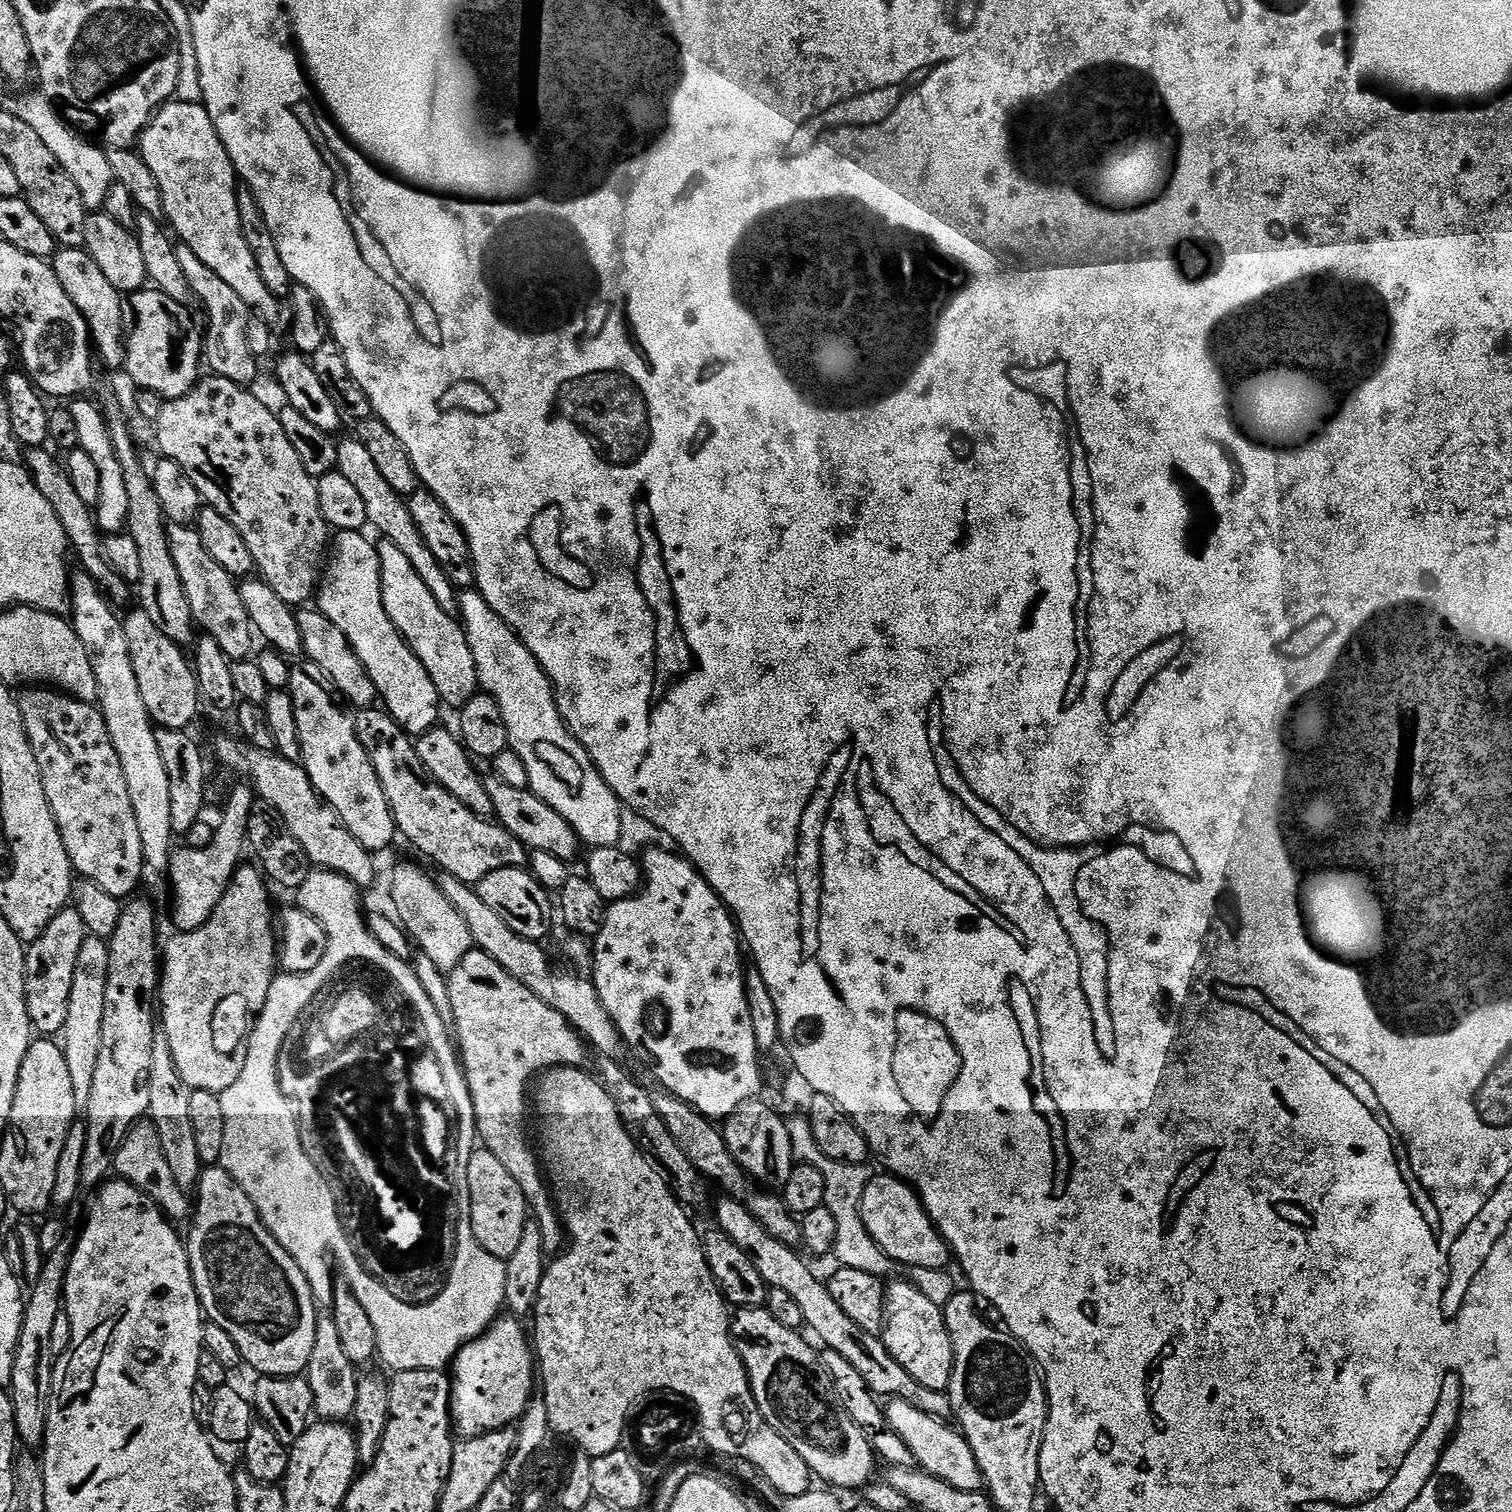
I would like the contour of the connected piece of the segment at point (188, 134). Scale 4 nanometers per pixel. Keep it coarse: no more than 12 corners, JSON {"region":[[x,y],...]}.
{"region":[[176,98],[138,151],[171,231],[267,322],[281,301],[242,230],[236,168]]}

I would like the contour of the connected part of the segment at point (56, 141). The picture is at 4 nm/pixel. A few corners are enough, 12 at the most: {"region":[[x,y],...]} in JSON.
{"region":[[43,91],[10,110],[74,178],[89,213],[114,183],[109,153],[64,125]]}

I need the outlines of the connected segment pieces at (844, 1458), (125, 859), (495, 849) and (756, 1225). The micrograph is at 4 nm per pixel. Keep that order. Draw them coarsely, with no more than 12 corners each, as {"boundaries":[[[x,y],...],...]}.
{"boundaries":[[[764,1306],[737,1307],[758,1410],[825,1485],[863,1489],[878,1457],[808,1376],[822,1360]],[[19,689],[75,875],[131,897],[138,818],[99,707]],[[387,711],[354,719],[396,831],[469,886],[524,845],[430,782]],[[716,1204],[719,1231],[786,1290],[805,1325],[880,1398],[948,1418],[947,1392],[902,1370],[877,1333],[745,1204]]]}

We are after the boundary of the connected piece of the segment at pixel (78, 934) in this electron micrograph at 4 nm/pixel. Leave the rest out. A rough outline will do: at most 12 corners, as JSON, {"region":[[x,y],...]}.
{"region":[[65,906],[27,945],[31,1027],[63,1026],[86,929]]}

